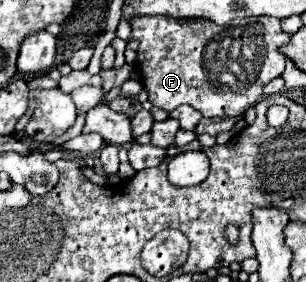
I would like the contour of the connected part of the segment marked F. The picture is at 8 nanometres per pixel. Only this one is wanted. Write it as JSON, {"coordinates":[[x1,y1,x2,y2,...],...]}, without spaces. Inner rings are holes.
{"coordinates":[[141,16,131,22,131,38,139,40,137,68,141,84,149,90,155,108,171,112,177,104,189,104,205,118,241,116,251,104,263,98,263,86,285,70,281,48,289,34,281,30,281,20,237,18,227,26,207,24,207,20,175,20,169,16]]}

